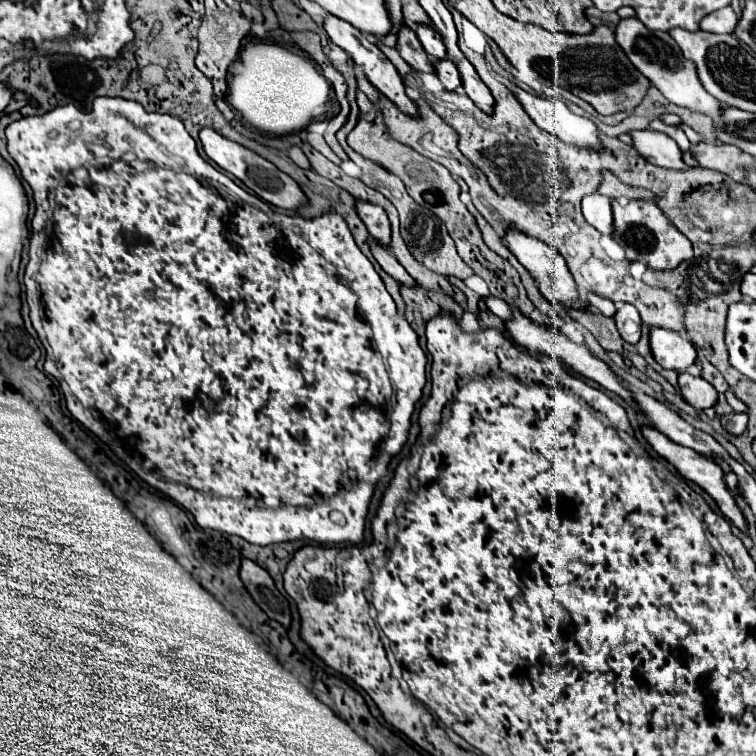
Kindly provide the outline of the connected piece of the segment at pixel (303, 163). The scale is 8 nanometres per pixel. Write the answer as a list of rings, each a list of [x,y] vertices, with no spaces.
[[[293,146],[289,150],[289,158],[299,166],[299,168],[305,168],[305,170],[311,170],[311,164],[309,164],[309,158],[305,156],[305,152],[299,148],[299,146]]]

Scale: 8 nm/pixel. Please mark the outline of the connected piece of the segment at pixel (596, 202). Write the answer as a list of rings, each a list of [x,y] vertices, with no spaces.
[[[599,194],[583,198],[583,216],[585,220],[597,228],[605,236],[613,236],[613,212],[611,200]]]

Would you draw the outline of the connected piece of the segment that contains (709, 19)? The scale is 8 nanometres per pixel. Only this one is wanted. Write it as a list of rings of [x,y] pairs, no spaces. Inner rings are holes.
[[[731,6],[715,10],[701,20],[701,30],[713,34],[733,34],[735,26],[737,26],[737,16]]]

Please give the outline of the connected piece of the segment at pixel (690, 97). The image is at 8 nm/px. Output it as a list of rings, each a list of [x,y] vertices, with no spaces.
[[[625,18],[615,28],[615,40],[631,60],[631,64],[647,76],[647,80],[673,104],[685,106],[695,112],[703,112],[707,116],[719,116],[721,104],[701,86],[697,78],[695,66],[683,58],[681,50],[677,48],[677,42],[667,32],[653,32],[645,24],[641,24],[637,18]]]

